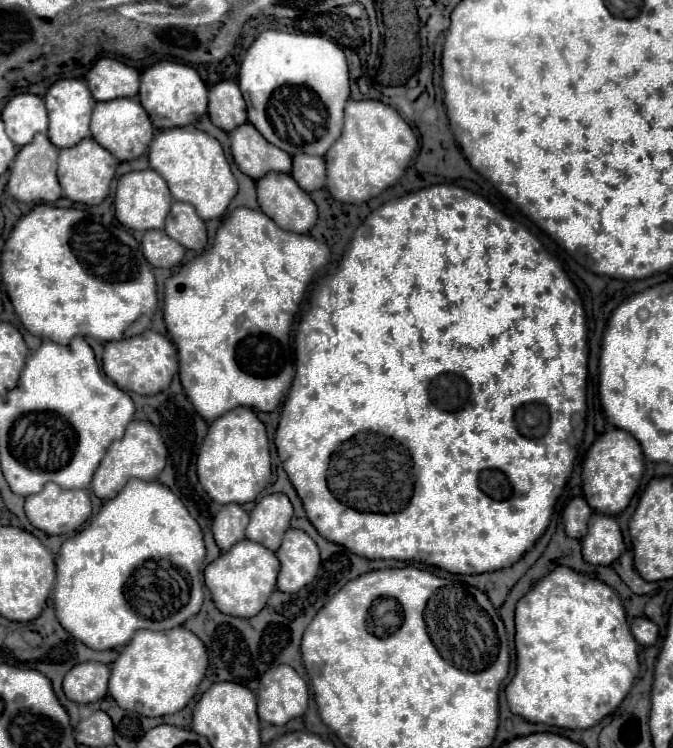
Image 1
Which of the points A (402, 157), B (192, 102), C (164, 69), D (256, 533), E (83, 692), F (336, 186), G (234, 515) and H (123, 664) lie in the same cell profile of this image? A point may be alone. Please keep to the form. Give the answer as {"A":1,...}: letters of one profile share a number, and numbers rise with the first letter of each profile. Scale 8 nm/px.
{"A":1,"B":2,"C":2,"D":3,"E":4,"F":1,"G":5,"H":6}

